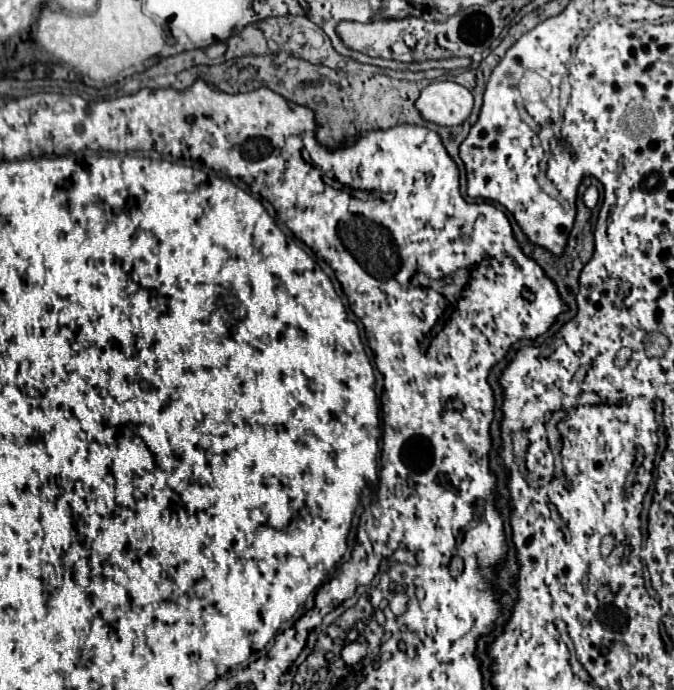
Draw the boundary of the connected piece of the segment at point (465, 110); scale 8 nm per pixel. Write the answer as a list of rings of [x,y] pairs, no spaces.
[[[433,82],[421,92],[415,108],[427,122],[455,126],[471,114],[473,96],[467,88],[455,82]]]

